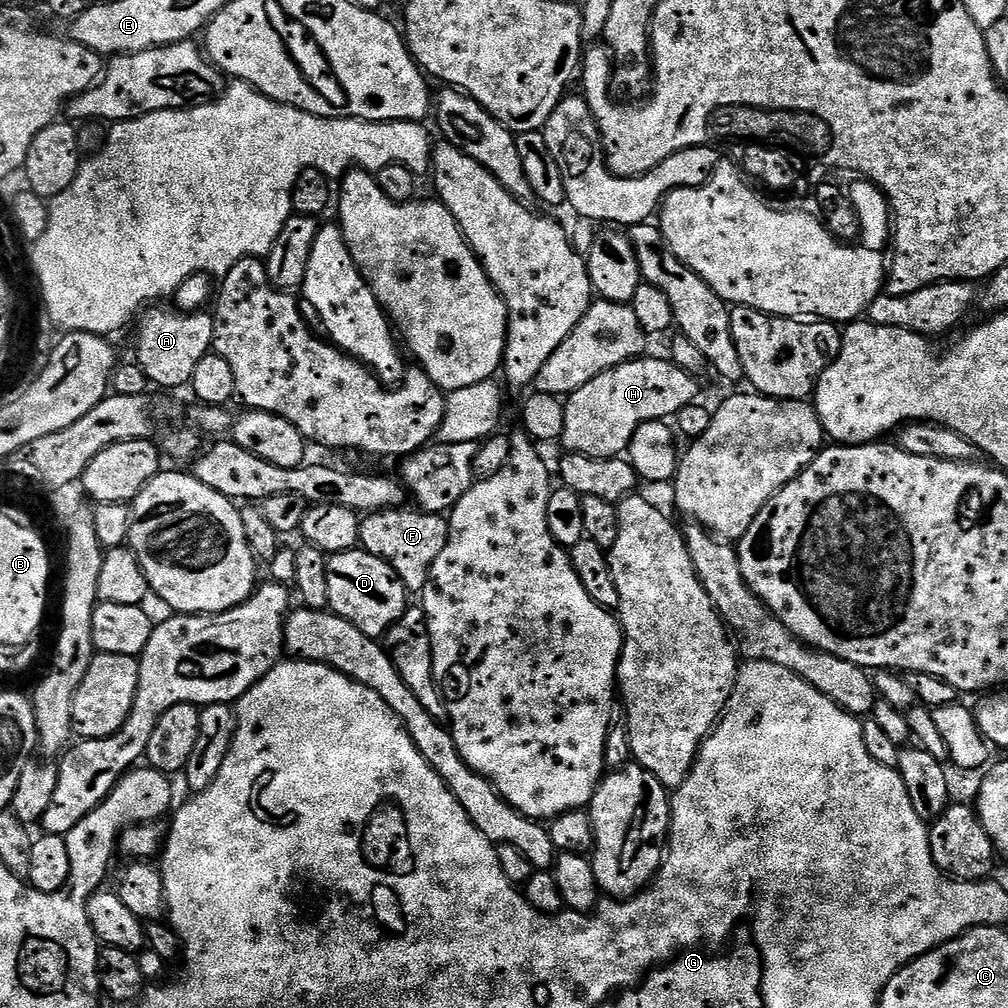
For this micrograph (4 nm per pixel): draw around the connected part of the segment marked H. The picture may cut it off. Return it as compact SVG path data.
M637 358L628 360L625 364L614 366L598 378L590 378L586 386L574 390L572 395L564 400L566 410L566 430L562 441L563 447L568 448L569 453L577 452L583 456L594 458L611 458L627 453L628 444L634 438L634 434L640 429L641 424L651 420L667 421L675 418L686 406L697 403L700 392L697 377L692 376L686 370L682 370L671 359L648 360L649 358Z

